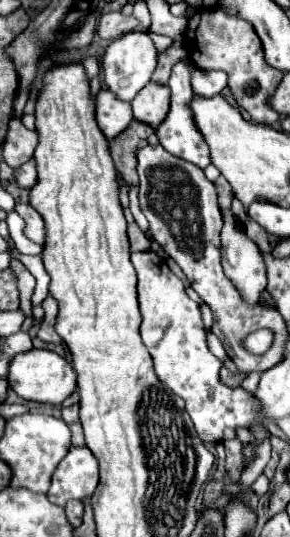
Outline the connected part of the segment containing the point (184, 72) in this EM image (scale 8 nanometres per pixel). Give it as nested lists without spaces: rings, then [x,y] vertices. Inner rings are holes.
[[[187,60],[183,62],[177,62],[173,66],[173,72],[171,72],[171,80],[169,80],[169,88],[171,88],[171,110],[165,118],[165,122],[157,128],[157,136],[159,136],[159,142],[163,144],[165,150],[169,150],[173,156],[179,156],[187,162],[193,162],[197,164],[199,168],[205,168],[209,164],[209,148],[203,140],[203,136],[199,134],[195,122],[193,122],[193,114],[189,110],[189,102],[193,98],[193,90],[191,90],[191,70],[195,66]]]

